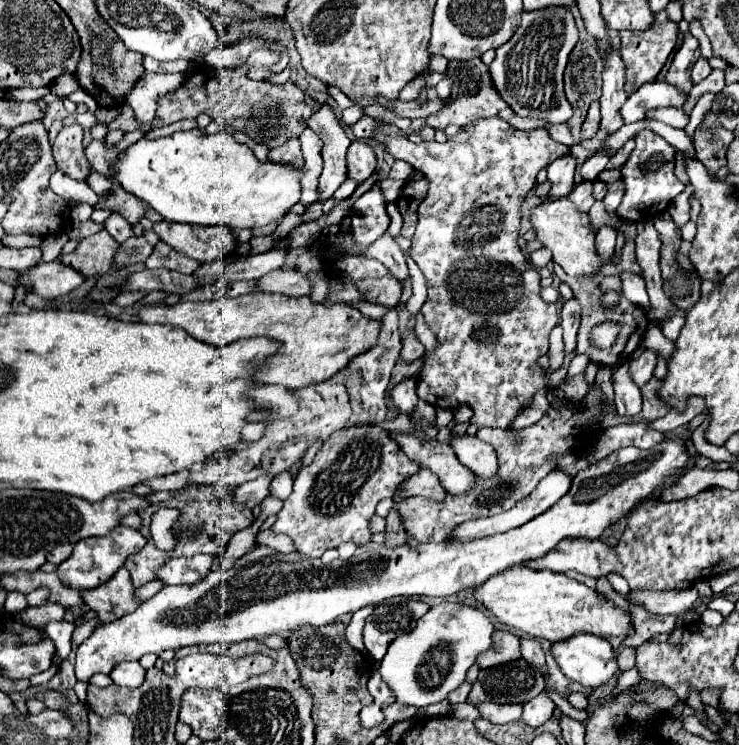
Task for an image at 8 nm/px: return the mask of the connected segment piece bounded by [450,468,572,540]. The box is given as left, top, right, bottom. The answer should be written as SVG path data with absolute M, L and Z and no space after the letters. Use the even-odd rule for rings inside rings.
M554 468L554 470L550 470L548 476L544 476L544 478L540 480L540 484L538 484L526 498L522 498L514 508L510 508L510 510L506 510L506 512L502 512L502 514L496 514L496 516L478 518L478 520L468 520L468 522L460 524L460 526L452 532L450 538L474 540L474 538L486 538L486 536L494 536L494 534L500 534L500 532L508 532L508 530L512 530L512 528L518 528L518 526L522 526L524 522L536 518L536 514L542 514L544 510L552 508L564 494L568 494L570 484L572 484L570 474L566 474L566 472L560 470L560 468Z

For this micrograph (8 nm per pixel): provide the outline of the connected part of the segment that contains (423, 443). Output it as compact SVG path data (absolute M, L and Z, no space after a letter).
M394 434L394 440L402 448L402 452L412 458L420 468L432 470L440 478L440 486L448 494L468 494L468 490L476 486L476 474L458 462L454 450L448 444L402 434Z

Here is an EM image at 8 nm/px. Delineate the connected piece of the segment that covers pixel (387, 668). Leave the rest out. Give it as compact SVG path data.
M442 602L432 606L420 618L418 626L410 634L392 640L378 672L394 692L396 702L410 704L414 708L426 708L428 704L442 702L452 690L456 690L466 680L466 670L476 662L476 656L492 646L492 634L494 634L494 624L482 610L458 602Z

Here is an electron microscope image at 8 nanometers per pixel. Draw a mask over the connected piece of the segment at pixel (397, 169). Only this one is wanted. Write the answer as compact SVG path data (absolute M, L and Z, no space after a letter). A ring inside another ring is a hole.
M396 160L390 168L390 172L386 174L386 178L394 178L394 180L406 180L408 174L412 172L412 166L408 166L408 162L404 160Z

